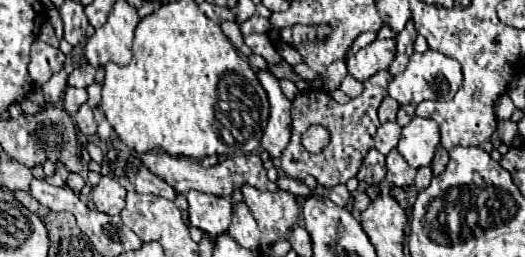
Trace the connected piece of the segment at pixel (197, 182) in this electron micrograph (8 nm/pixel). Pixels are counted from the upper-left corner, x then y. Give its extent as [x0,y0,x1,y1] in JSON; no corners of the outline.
[140,147,276,197]

